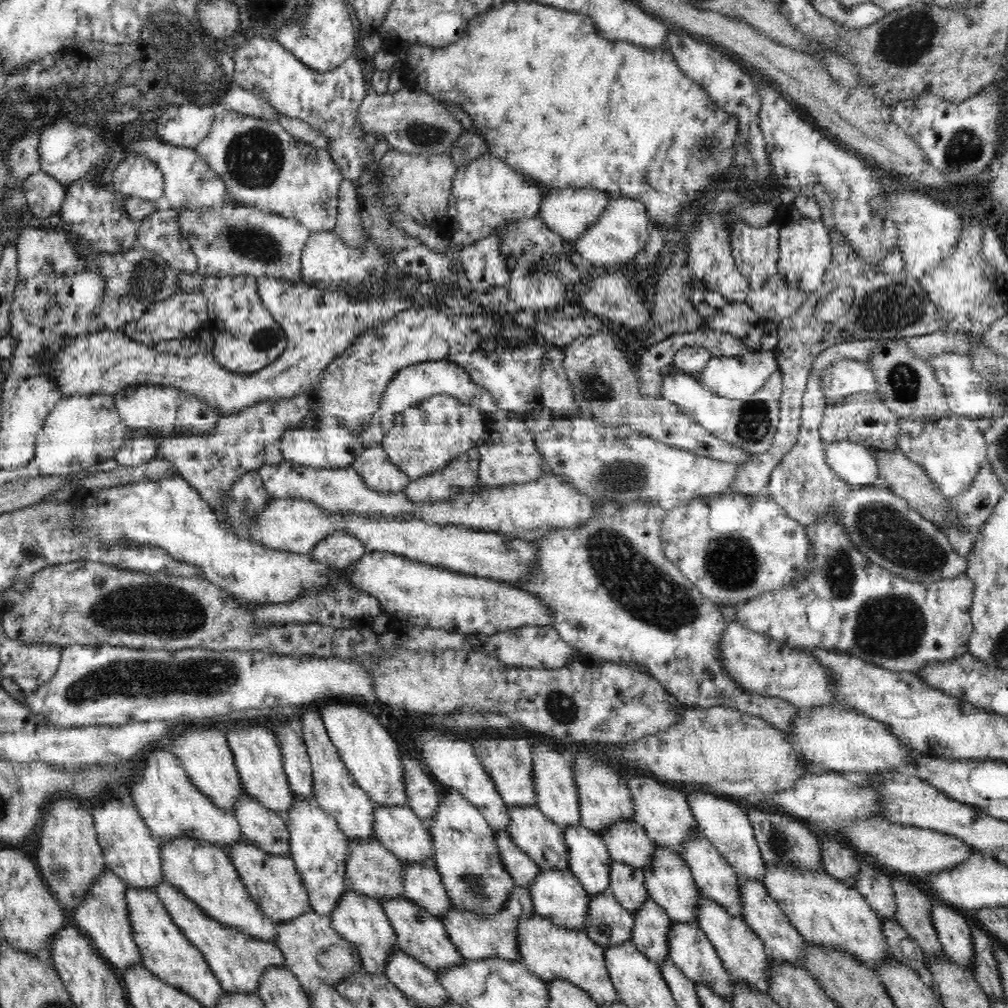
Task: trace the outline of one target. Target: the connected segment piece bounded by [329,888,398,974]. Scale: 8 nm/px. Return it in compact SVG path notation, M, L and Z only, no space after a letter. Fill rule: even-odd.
M348 888L329 916L331 927L357 948L363 969L372 974L386 974L386 966L398 946L396 933L379 900Z

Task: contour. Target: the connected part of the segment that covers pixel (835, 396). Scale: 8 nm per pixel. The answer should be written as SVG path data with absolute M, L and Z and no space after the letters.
M843 359L823 373L821 389L826 400L832 403L856 392L877 390L878 383L866 362Z

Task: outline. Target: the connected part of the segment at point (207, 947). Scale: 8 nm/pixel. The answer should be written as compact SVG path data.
M167 881L154 891L170 913L173 923L206 959L215 977L225 991L234 993L257 993L259 980L266 968L284 968L286 961L273 941L260 941L242 931L236 931L211 919L202 908L192 903Z

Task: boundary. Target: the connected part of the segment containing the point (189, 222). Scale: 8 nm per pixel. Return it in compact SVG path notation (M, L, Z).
M243 203L212 207L207 211L178 210L178 226L197 256L197 271L208 275L252 275L258 278L284 279L289 282L301 280L301 254L311 232L295 217L261 211L258 207Z

